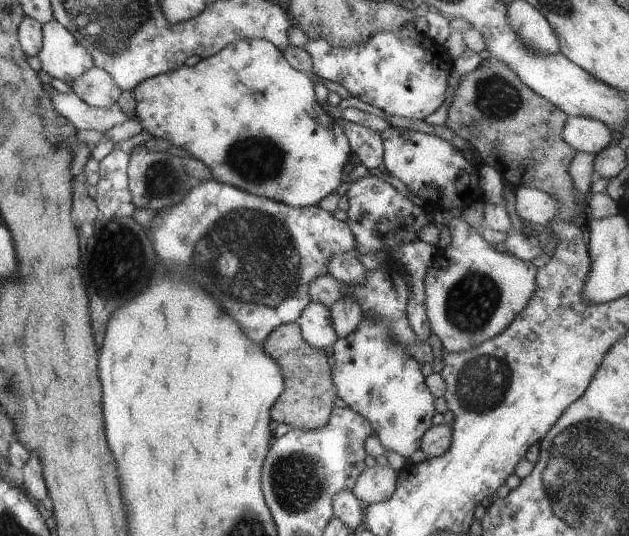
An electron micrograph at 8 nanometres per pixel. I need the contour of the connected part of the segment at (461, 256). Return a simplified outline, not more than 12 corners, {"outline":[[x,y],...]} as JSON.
{"outline":[[444,220],[422,280],[432,333],[460,352],[500,334],[537,268]]}

